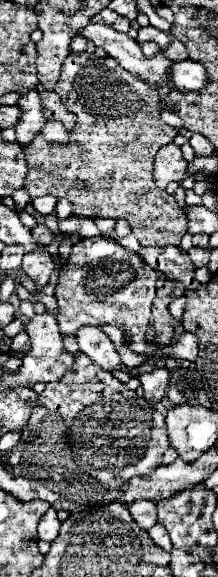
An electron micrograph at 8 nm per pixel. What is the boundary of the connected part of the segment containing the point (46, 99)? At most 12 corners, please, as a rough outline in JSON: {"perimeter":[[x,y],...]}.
{"perimeter":[[42,91],[46,121],[56,119],[68,131],[76,115],[68,113],[53,91]]}

